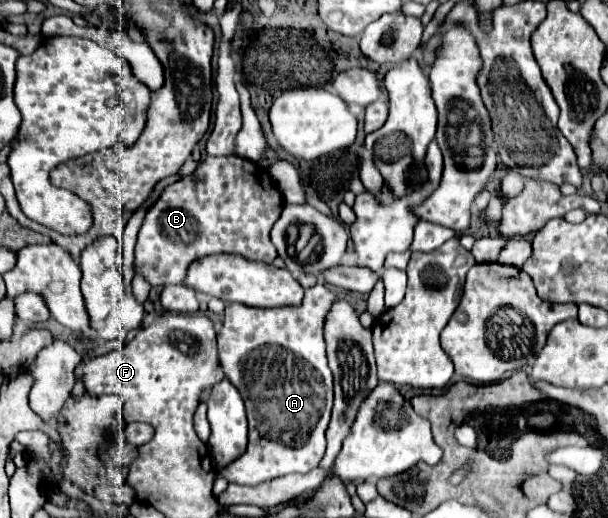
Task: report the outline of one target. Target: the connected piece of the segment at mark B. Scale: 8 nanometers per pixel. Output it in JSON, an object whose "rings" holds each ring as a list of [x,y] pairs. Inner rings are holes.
{"rings":[[[207,157],[199,167],[165,187],[159,201],[147,211],[143,227],[135,245],[135,271],[139,271],[151,285],[183,283],[189,263],[215,253],[237,253],[249,261],[271,263],[277,251],[269,239],[273,223],[283,211],[281,193],[265,167],[243,157]]]}

